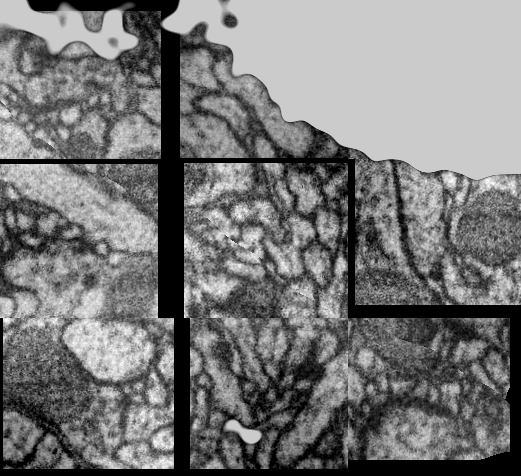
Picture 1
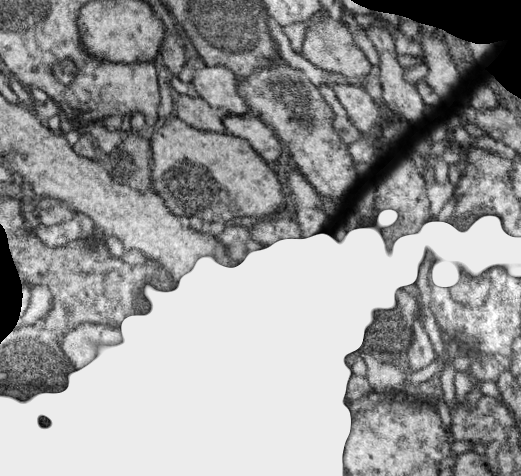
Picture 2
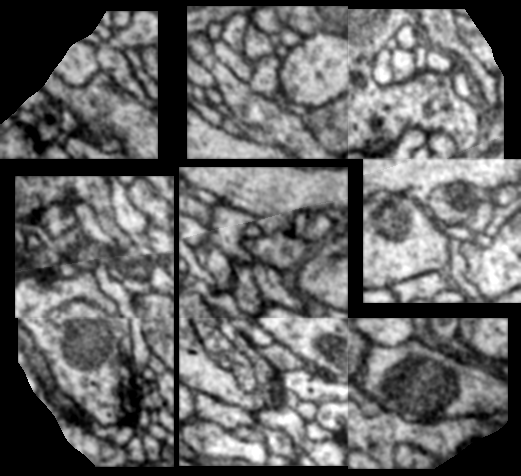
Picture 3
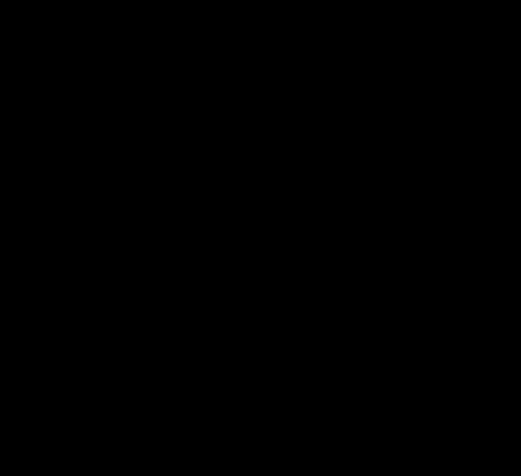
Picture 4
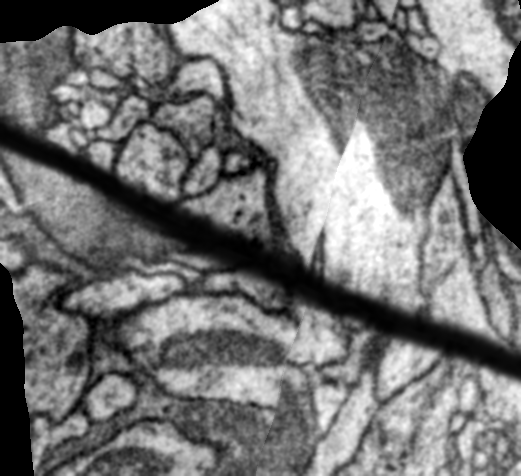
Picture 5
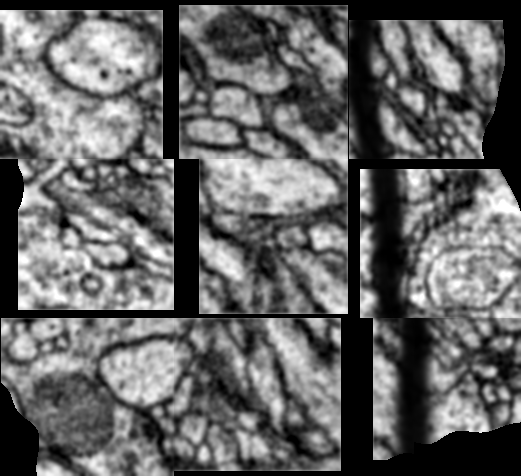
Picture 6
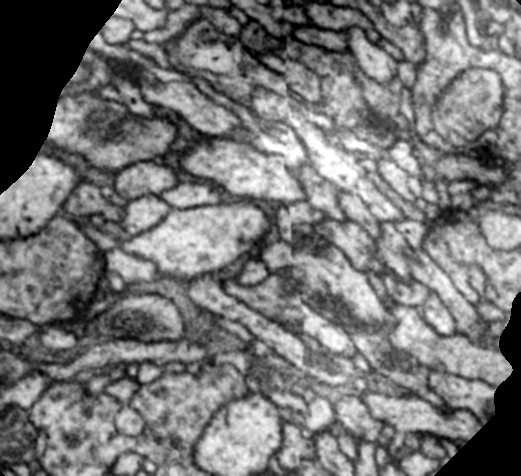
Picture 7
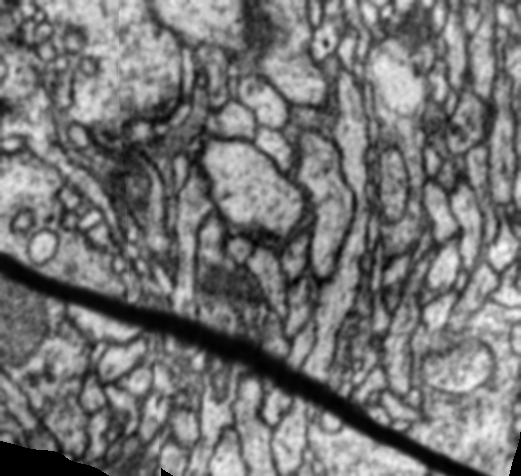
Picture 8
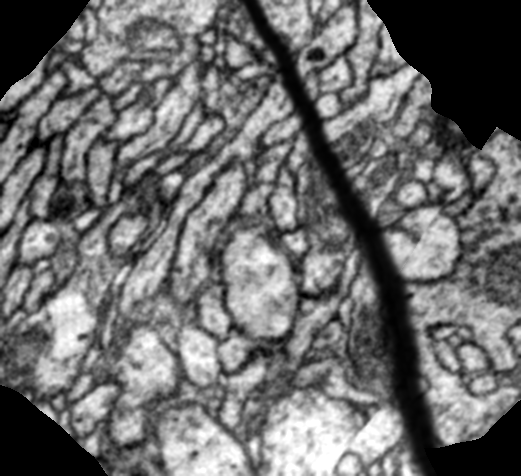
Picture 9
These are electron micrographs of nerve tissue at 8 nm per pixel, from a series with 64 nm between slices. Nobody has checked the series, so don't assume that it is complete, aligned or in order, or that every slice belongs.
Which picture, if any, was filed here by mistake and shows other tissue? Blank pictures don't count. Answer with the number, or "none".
5

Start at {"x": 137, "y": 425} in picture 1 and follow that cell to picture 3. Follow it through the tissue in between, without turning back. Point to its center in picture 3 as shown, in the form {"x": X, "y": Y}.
{"x": 262, "y": 16}

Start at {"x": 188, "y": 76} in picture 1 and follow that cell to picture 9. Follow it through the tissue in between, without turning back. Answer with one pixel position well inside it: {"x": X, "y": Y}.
{"x": 197, "y": 348}

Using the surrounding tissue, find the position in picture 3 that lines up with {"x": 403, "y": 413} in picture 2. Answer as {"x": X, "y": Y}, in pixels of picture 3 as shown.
{"x": 23, "y": 195}

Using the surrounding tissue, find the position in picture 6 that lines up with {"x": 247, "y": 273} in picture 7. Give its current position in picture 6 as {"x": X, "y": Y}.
{"x": 293, "y": 236}

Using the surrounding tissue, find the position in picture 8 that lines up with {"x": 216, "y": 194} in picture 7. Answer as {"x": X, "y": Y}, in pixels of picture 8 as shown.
{"x": 288, "y": 161}

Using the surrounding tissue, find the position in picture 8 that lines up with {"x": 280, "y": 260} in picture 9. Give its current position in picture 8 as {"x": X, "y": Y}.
{"x": 248, "y": 224}

